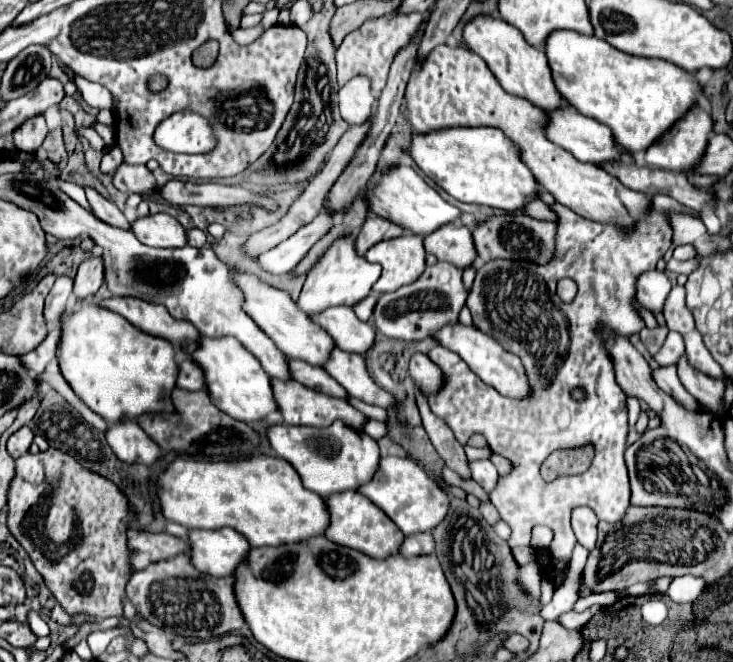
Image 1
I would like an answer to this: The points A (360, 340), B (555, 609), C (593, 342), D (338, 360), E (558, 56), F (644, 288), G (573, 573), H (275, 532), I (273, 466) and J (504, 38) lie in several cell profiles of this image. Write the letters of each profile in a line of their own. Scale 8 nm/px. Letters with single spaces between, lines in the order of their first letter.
A
B G
C
D
E
F
H I
J

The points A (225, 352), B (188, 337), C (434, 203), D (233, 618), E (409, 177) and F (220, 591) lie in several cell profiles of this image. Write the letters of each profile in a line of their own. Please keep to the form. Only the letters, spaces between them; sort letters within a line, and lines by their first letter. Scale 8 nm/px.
A
B
C E
D F

